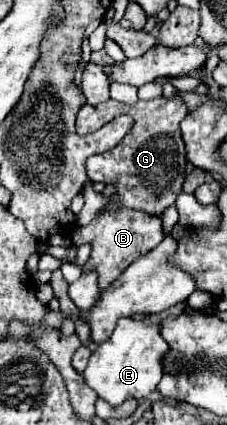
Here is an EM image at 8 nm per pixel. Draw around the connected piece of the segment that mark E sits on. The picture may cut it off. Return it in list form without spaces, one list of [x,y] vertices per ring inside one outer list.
[[[122,317],[112,333],[112,337],[96,347],[90,355],[88,365],[82,373],[84,381],[96,395],[110,405],[120,405],[126,399],[142,399],[156,391],[164,369],[162,369],[162,355],[168,353],[168,343],[160,335],[158,325],[146,325],[142,321],[134,321],[130,317]]]

